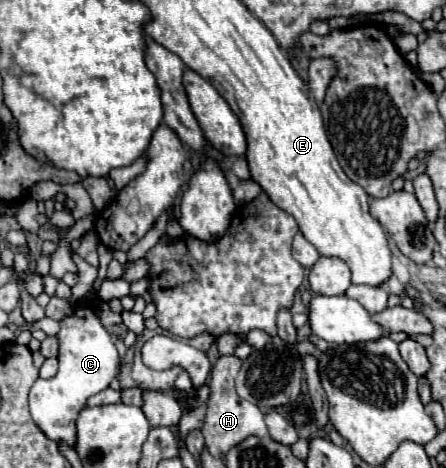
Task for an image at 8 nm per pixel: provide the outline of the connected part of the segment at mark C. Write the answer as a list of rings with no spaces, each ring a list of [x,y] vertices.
[[[77,304],[73,314],[61,320],[59,338],[59,372],[49,380],[37,380],[29,394],[29,410],[35,424],[43,434],[57,442],[75,448],[77,428],[75,420],[79,410],[85,408],[87,400],[101,390],[105,390],[119,370],[119,354],[103,324],[97,318],[97,312],[91,304]]]

